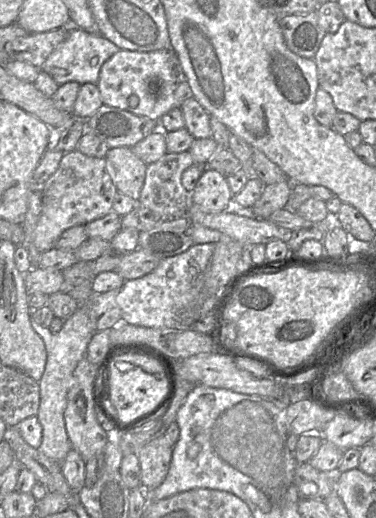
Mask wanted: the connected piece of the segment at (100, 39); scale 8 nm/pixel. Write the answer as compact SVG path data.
M72 24L63 28L68 28L67 37L49 55L49 57L46 59L42 67L39 68L39 70L44 70L48 74L50 74L59 86L65 84L66 82L77 82L80 85L86 83L97 84L101 67L120 49L99 33L88 33L76 26L73 26Z

